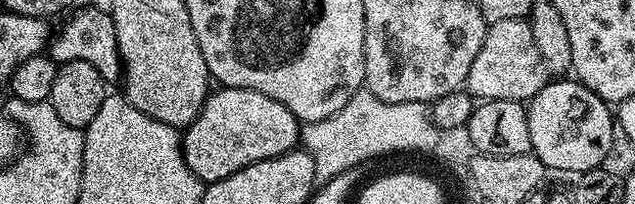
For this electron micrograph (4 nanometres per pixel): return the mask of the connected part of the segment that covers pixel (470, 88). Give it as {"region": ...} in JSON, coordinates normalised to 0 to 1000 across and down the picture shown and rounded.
{"region":[[[831,88],[770,113],[764,142],[761,240],[742,309],[734,441],[753,490],[811,490],[831,500],[865,397],[865,353],[838,176]]]}

